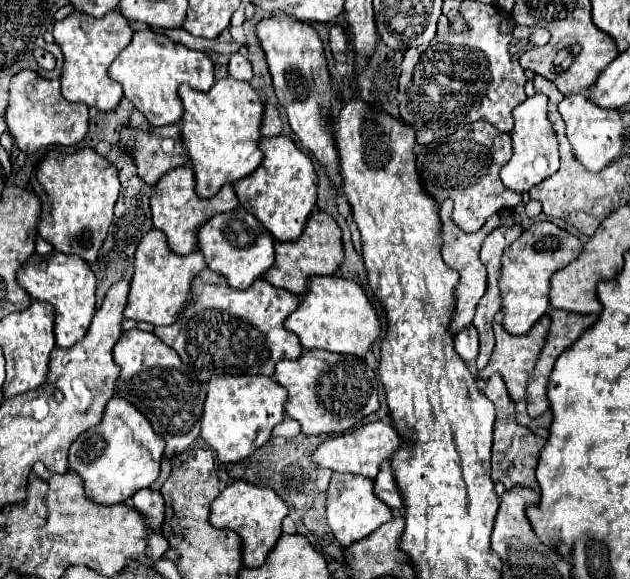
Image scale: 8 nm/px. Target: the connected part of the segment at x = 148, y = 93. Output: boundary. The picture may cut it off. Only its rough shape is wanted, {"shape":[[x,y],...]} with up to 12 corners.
{"shape":[[144,28],[108,76],[152,126],[178,124],[176,94],[208,92],[204,52]]}

